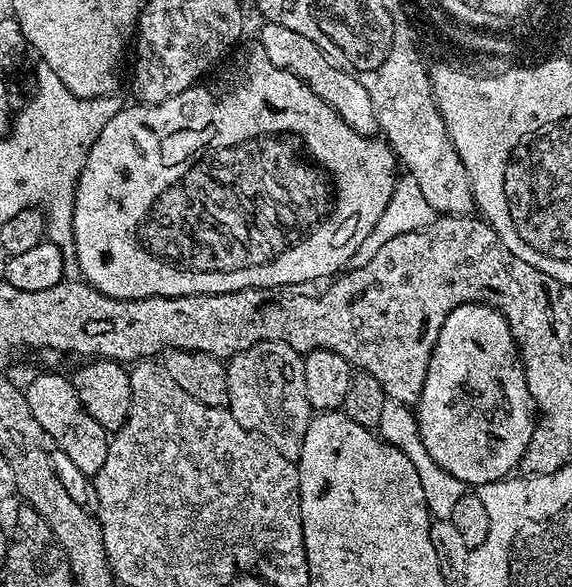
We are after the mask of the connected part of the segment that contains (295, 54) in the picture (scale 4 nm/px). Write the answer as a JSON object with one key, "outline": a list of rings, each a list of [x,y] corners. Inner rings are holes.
{"outline":[[[269,23],[263,24],[263,26],[262,49],[266,52],[263,53],[265,60],[296,75],[296,79],[300,79],[316,96],[324,99],[324,103],[332,106],[336,115],[340,115],[340,119],[344,119],[344,123],[348,123],[348,127],[367,135],[379,132],[380,128],[376,111],[372,107],[372,99],[368,96],[368,91],[364,91],[364,87],[360,87],[360,83],[356,83],[356,79],[352,79],[352,75],[348,75],[340,67],[333,65],[324,55],[324,51],[320,51],[320,47],[316,47],[316,43],[312,43],[312,39],[306,39],[304,35],[292,31],[289,27]]]}

